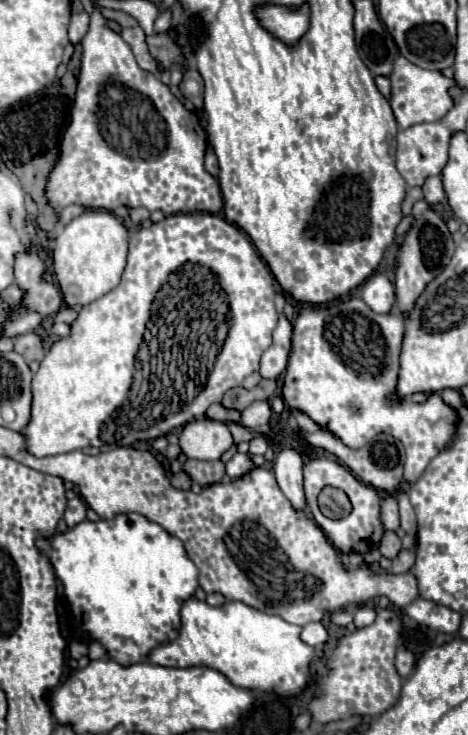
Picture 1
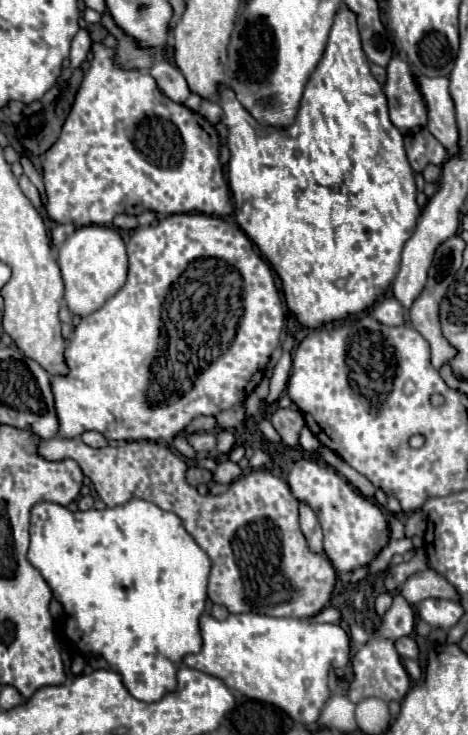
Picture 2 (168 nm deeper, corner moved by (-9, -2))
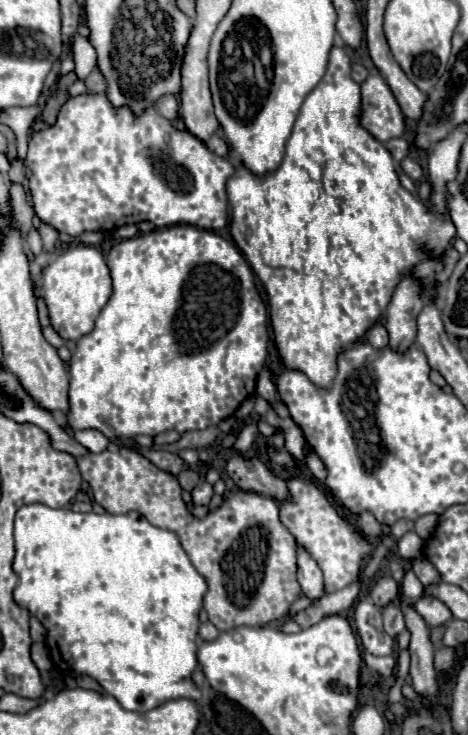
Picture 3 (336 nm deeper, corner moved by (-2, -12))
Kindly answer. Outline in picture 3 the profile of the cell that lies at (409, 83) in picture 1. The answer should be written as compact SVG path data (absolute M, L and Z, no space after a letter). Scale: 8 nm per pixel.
M368 76L362 88L362 126L380 142L404 136L406 122L382 76Z

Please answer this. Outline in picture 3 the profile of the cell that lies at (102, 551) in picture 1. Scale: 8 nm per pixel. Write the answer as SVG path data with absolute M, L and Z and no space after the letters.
M28 504L22 506L16 512L16 522L14 522L14 538L16 538L16 556L14 556L14 572L18 574L18 586L14 588L14 600L32 612L44 628L48 630L46 634L46 644L50 650L50 656L56 666L64 670L72 670L76 674L88 674L94 680L100 682L100 686L110 694L116 696L122 708L134 710L134 712L148 712L168 700L176 700L180 696L192 696L192 700L200 700L200 690L192 682L192 672L196 668L196 640L198 640L198 612L202 610L202 598L206 594L206 578L192 566L188 554L180 546L180 540L174 532L152 526L146 518L142 518L138 512L128 512L122 516L116 514L80 514L72 512L68 508L48 508L44 504Z

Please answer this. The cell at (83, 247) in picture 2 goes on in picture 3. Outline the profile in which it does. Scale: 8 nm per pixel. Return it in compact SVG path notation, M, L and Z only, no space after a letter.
M78 244L70 246L66 252L58 254L54 262L50 262L44 270L42 296L48 304L52 328L64 340L78 340L94 328L94 320L100 310L106 306L112 294L112 276L106 264L106 258L94 246Z

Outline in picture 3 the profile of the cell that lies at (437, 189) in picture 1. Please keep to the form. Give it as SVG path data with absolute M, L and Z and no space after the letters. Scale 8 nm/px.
M404 158L404 160L402 160L402 168L404 168L404 172L406 172L414 182L420 182L422 176L424 176L422 166L420 166L418 162L414 162L412 158Z

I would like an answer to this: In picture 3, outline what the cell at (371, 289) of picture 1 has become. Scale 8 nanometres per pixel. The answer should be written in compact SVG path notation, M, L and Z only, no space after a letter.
M374 324L374 326L366 332L366 340L368 340L374 348L384 348L384 344L388 344L388 330L384 328L384 324Z

